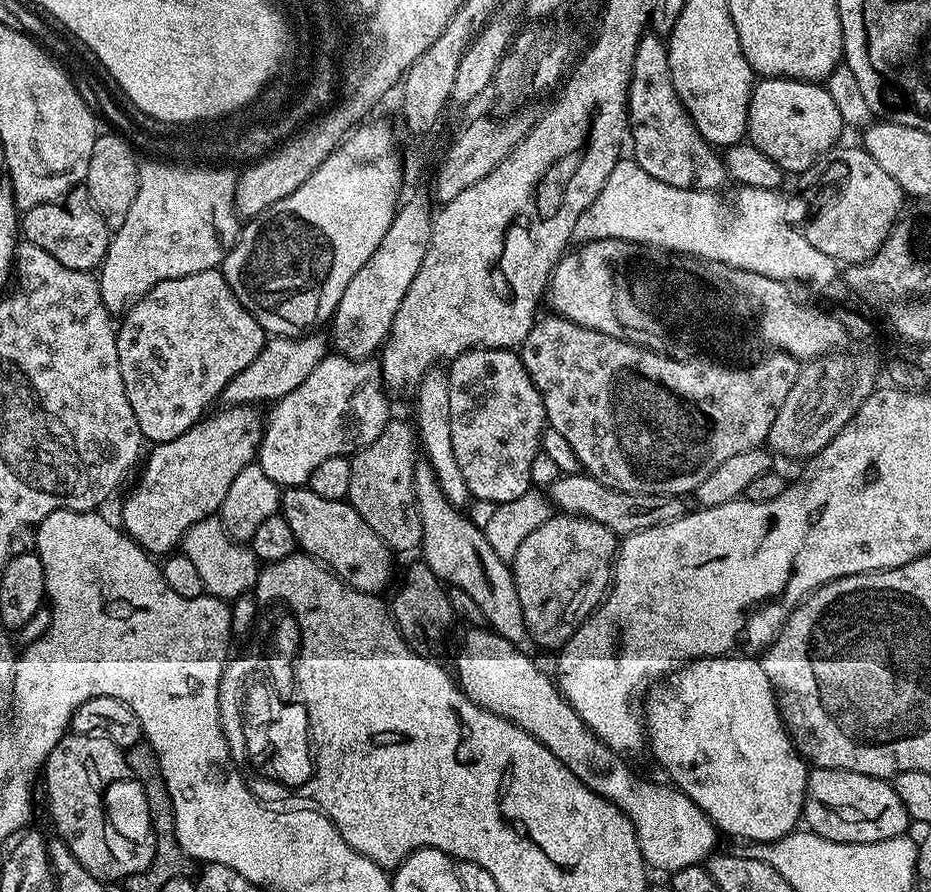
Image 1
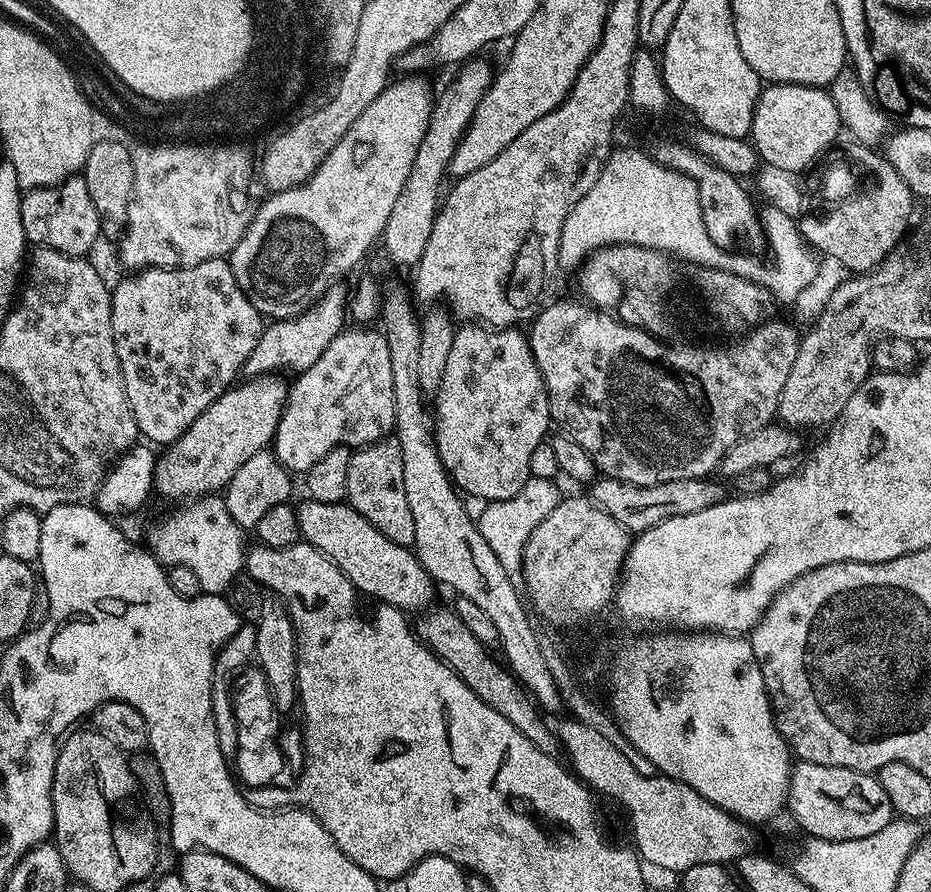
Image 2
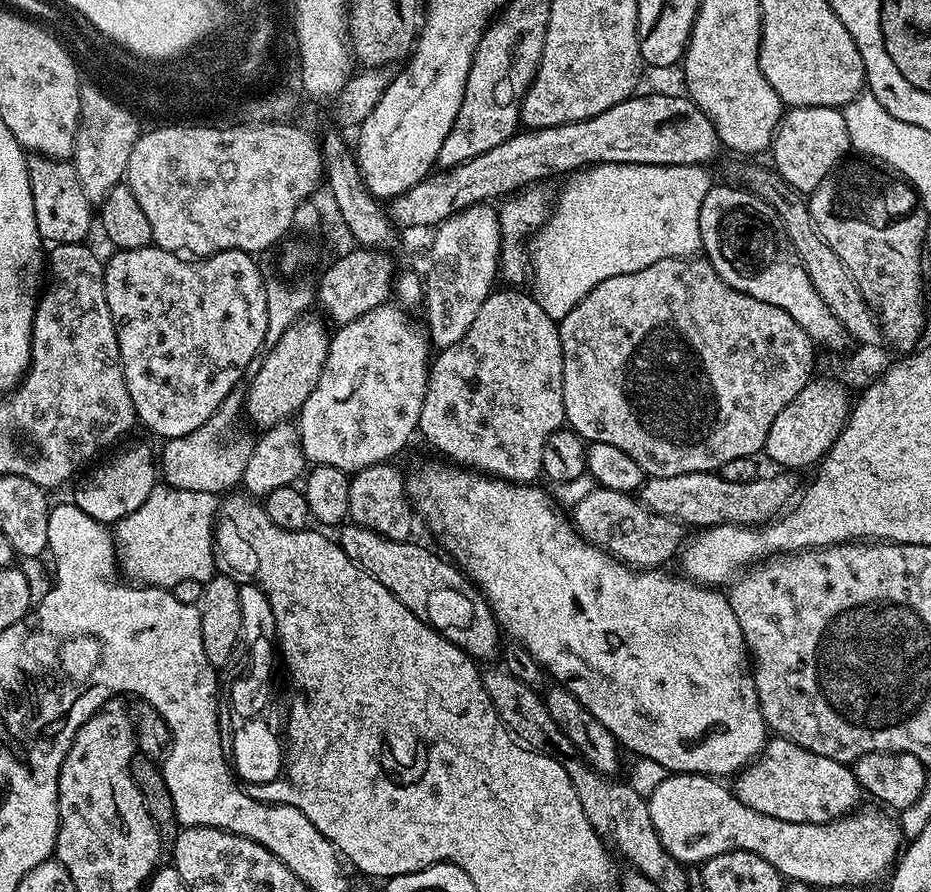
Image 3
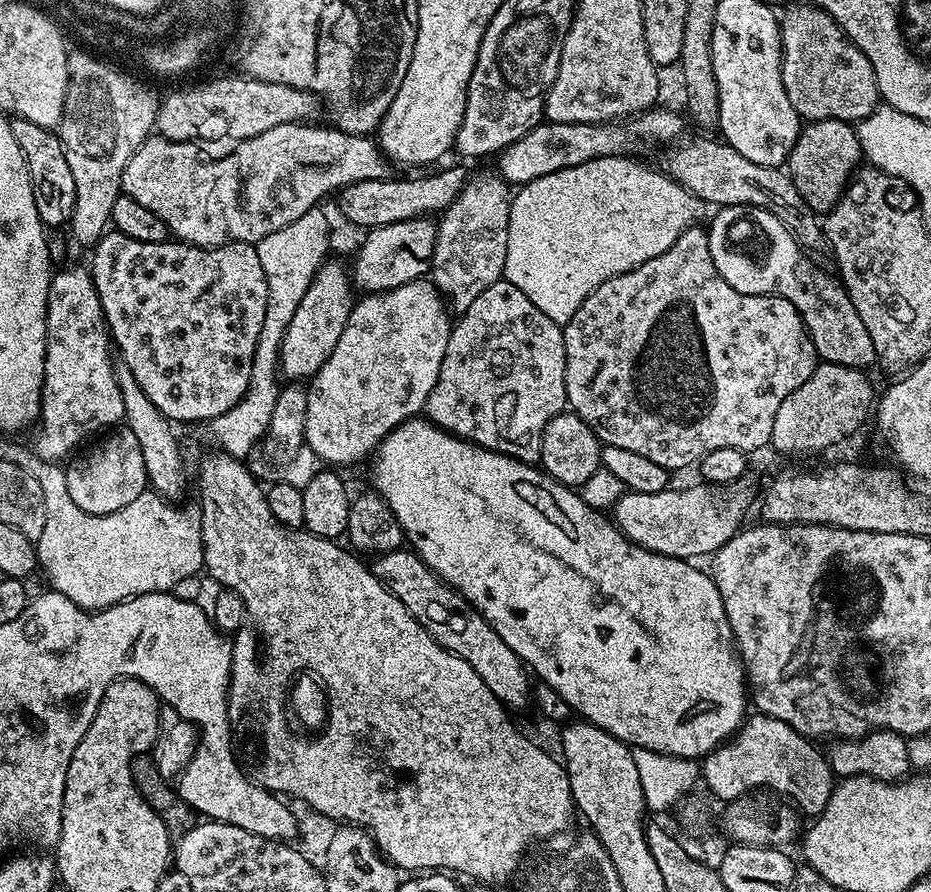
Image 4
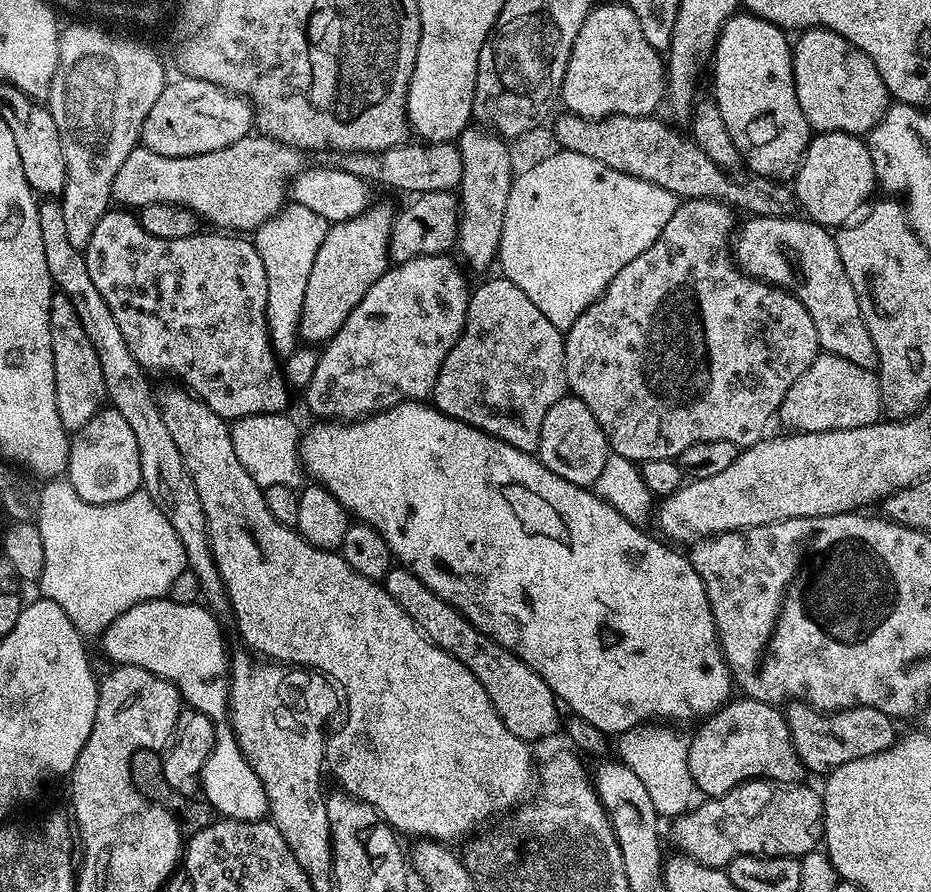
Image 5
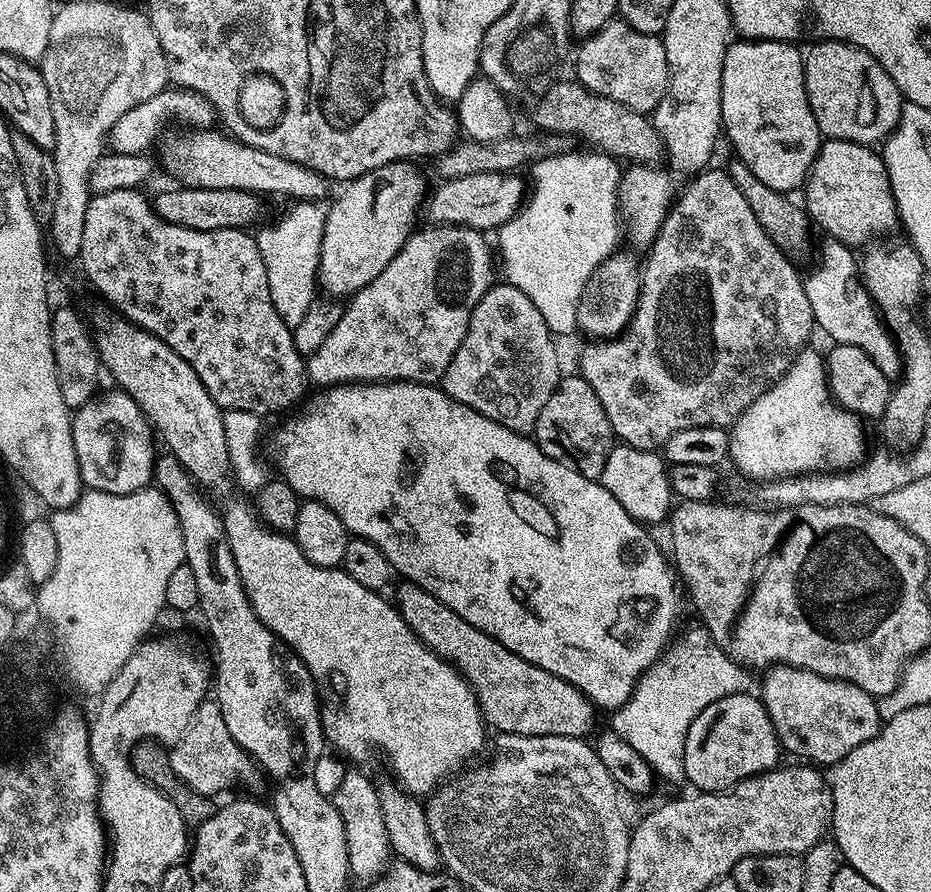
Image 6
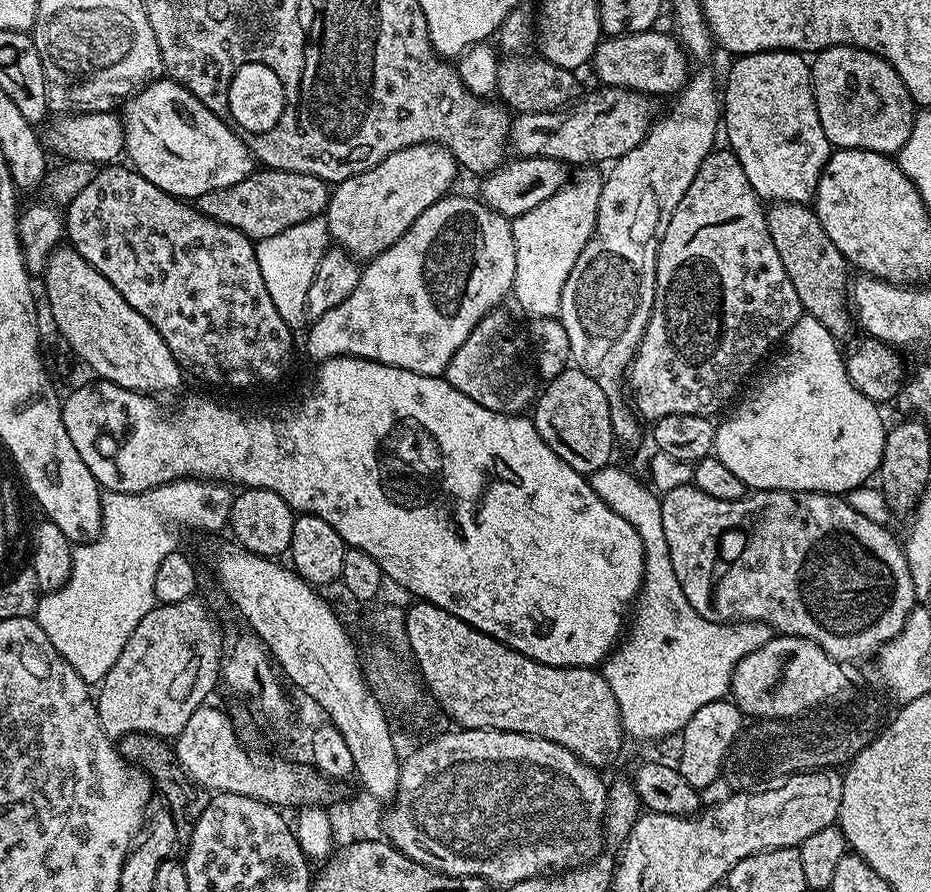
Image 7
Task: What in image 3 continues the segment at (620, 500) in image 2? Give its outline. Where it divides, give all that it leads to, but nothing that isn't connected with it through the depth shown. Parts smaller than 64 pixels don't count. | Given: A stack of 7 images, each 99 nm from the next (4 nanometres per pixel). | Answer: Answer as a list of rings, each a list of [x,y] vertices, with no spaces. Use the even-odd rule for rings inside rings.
[[[716,472],[678,474],[674,478],[654,476],[645,479],[640,487],[638,499],[651,512],[668,516],[681,525],[697,524],[697,529],[711,528],[713,524],[742,524],[763,526],[779,517],[793,503],[797,495],[795,475],[757,475],[750,482],[726,482]]]

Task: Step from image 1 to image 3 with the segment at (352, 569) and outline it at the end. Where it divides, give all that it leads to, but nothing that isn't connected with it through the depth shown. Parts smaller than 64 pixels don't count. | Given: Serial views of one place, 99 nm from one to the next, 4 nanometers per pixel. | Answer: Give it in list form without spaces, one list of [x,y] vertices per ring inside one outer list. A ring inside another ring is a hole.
[[[351,522],[345,523],[339,532],[338,543],[346,558],[350,558],[358,567],[366,570],[366,574],[378,578],[378,582],[382,582],[382,586],[386,586],[386,590],[390,590],[390,594],[394,594],[394,598],[398,598],[398,602],[406,606],[406,610],[413,612],[425,624],[430,624],[435,632],[439,632],[451,644],[458,646],[473,660],[492,662],[495,661],[492,660],[495,656],[497,659],[498,649],[502,644],[502,629],[496,622],[496,615],[492,613],[492,607],[488,605],[484,595],[451,559],[445,558],[439,551],[431,552],[412,540],[388,540],[382,534],[374,534],[374,530],[366,530]]]

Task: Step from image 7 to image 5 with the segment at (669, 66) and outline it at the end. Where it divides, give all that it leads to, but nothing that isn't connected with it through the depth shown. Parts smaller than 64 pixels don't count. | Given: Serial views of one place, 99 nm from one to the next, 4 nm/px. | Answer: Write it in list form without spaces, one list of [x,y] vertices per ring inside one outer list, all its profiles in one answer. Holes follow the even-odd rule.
[[[597,3],[589,12],[586,22],[582,22],[582,30],[578,30],[578,38],[574,38],[574,46],[570,50],[570,58],[566,66],[566,74],[564,81],[560,87],[559,103],[564,103],[564,108],[569,113],[578,115],[583,119],[596,121],[605,119],[610,115],[634,115],[634,116],[651,116],[656,112],[655,108],[659,106],[660,99],[663,101],[666,96],[666,64],[662,59],[661,53],[654,50],[654,46],[650,46],[650,42],[646,42],[646,37],[642,35],[642,26],[638,26],[638,18],[634,18],[634,10],[628,7],[627,3],[620,4],[600,4]]]

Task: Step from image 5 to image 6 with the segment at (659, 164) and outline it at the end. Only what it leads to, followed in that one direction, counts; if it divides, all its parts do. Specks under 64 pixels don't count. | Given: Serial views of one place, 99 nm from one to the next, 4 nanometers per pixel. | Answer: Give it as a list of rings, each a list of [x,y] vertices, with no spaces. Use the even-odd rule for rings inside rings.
[[[572,78],[551,84],[539,93],[540,101],[532,108],[532,120],[540,128],[539,131],[572,138],[581,136],[590,143],[587,145],[618,160],[624,158],[636,164],[656,164],[663,159],[665,146],[645,113],[630,110],[630,106],[622,106],[622,102],[614,102],[614,98],[587,92]]]

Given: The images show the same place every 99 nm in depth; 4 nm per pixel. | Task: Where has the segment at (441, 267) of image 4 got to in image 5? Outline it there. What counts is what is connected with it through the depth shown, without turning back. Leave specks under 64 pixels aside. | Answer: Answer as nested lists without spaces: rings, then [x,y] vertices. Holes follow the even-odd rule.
[[[480,126],[465,128],[458,141],[462,154],[462,178],[458,189],[460,225],[454,248],[460,251],[459,259],[476,272],[486,271],[491,264],[493,267],[500,251],[502,218],[506,218],[506,198],[510,198],[514,179],[512,152],[504,144],[507,143],[495,132]]]

